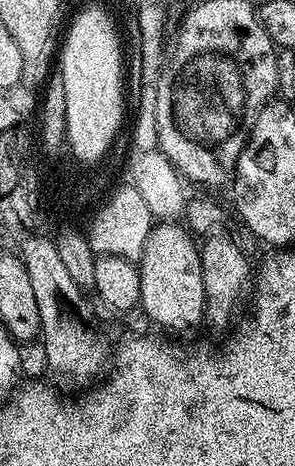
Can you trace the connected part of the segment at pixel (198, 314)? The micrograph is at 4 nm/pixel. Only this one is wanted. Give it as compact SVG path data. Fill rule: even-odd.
M165 221L154 226L145 242L145 248L139 260L141 273L141 302L140 310L145 310L145 315L153 323L166 327L169 331L185 331L197 322L206 318L205 290L203 289L203 265L198 244L193 244L194 236L184 226L173 221Z

